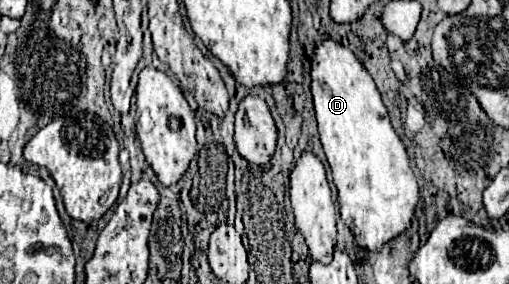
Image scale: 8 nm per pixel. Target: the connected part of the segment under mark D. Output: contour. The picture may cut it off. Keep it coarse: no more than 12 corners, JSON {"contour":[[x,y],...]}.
{"contour":[[332,38],[310,90],[362,248],[410,226],[418,184],[372,76]]}

